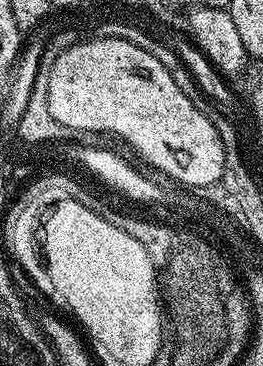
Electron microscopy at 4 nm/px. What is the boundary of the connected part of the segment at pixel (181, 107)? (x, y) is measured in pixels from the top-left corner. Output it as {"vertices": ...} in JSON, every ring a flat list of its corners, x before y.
{"vertices":[[125,40,124,43,89,43,88,49,75,49,69,51,65,56,57,62,55,74,49,82,49,90,47,91,47,105,51,105,51,117,55,117,55,121,59,121,59,125,67,125,75,133,82,131,102,131,103,133,111,133,117,135,123,141,127,141,127,145,131,145,131,149,135,149,139,153,140,162,143,164,150,163,157,171,162,171,174,184,182,187,210,187,213,183,221,180,221,174,225,168,225,146,219,137,219,133,215,129,213,122,209,120,208,114,202,110,198,104,192,103,187,97,187,93,183,93,183,89,173,86,171,81,171,73,165,71,163,65,159,65,155,61,155,57,149,59,137,59,137,51,129,51,131,41]]}

